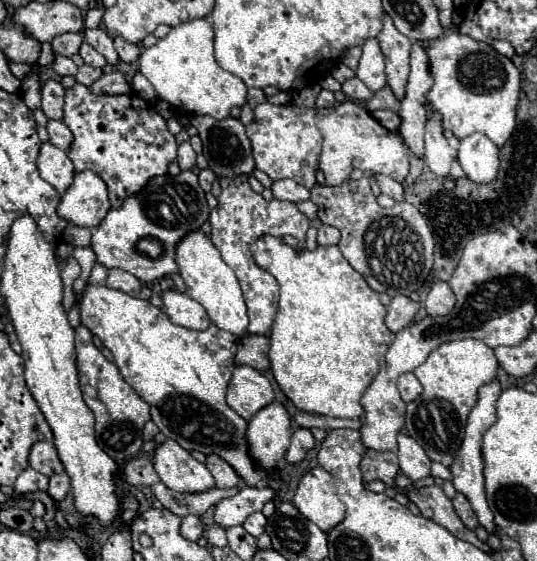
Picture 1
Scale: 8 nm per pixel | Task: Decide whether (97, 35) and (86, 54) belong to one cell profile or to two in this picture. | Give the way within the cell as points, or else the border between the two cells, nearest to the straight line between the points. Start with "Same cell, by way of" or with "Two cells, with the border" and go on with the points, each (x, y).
Two cells, with the border (84, 41), (87, 41), (89, 44), (91, 44), (91, 46), (93, 46), (93, 48), (95, 48), (97, 52), (100, 52), (107, 59), (109, 67)

